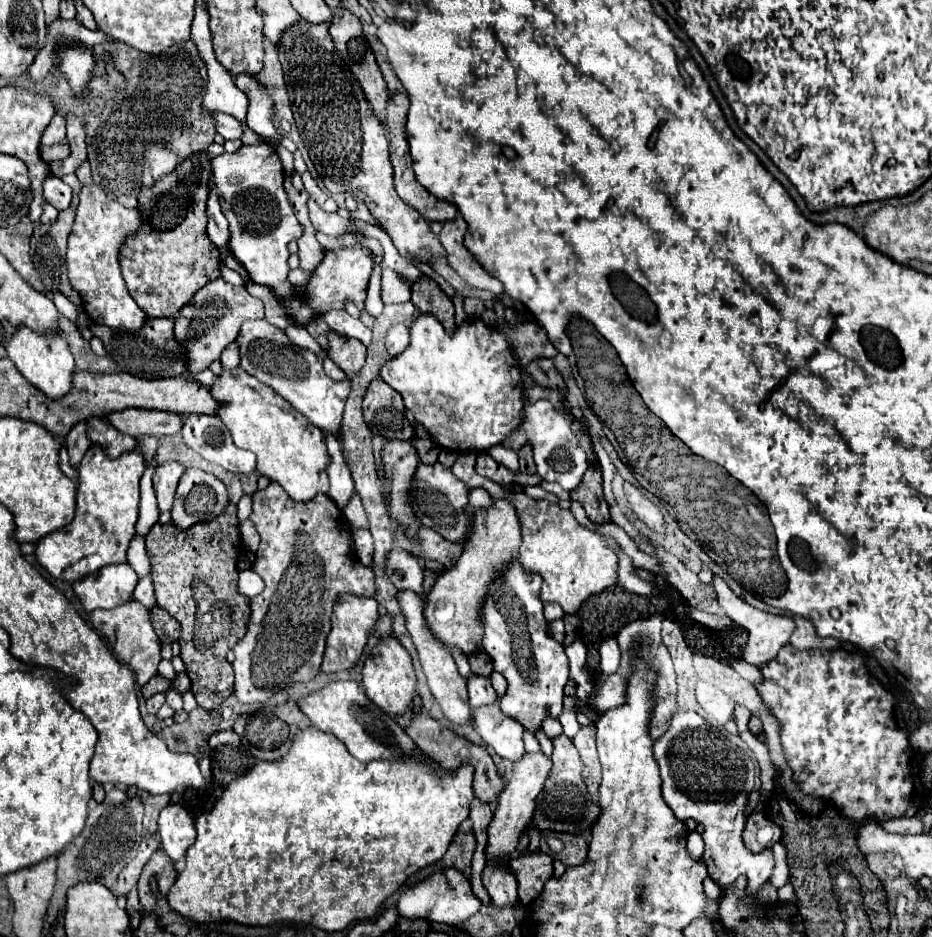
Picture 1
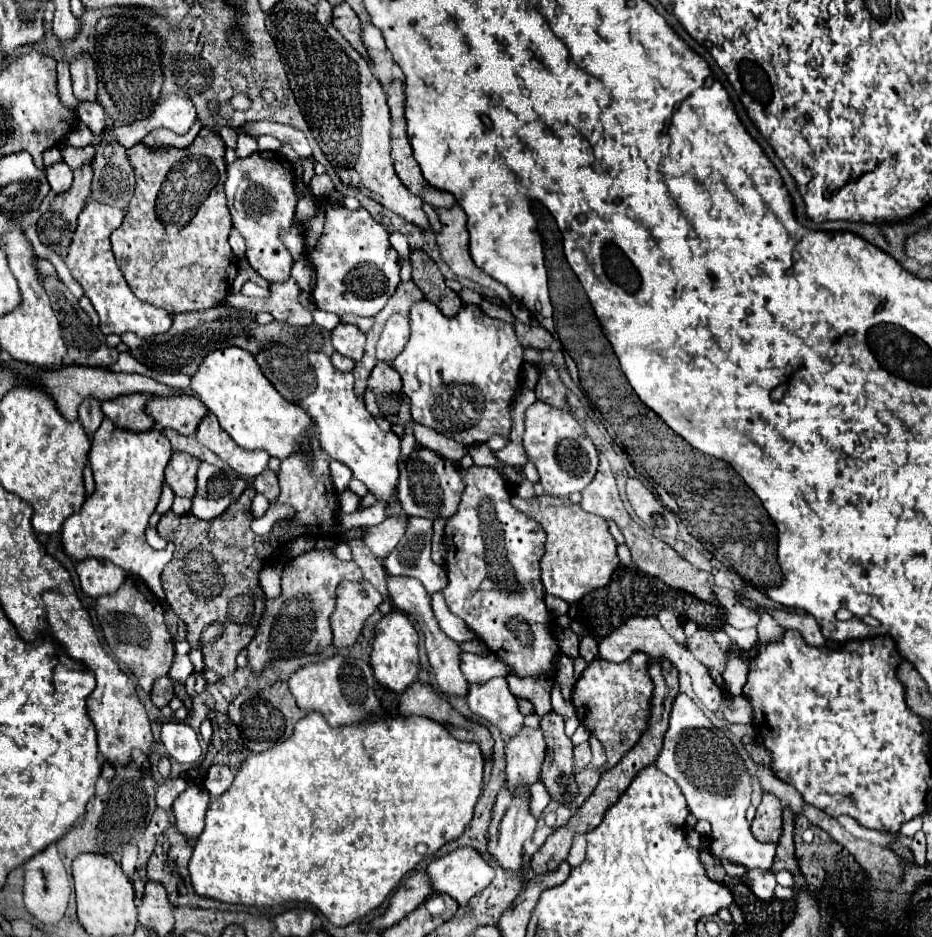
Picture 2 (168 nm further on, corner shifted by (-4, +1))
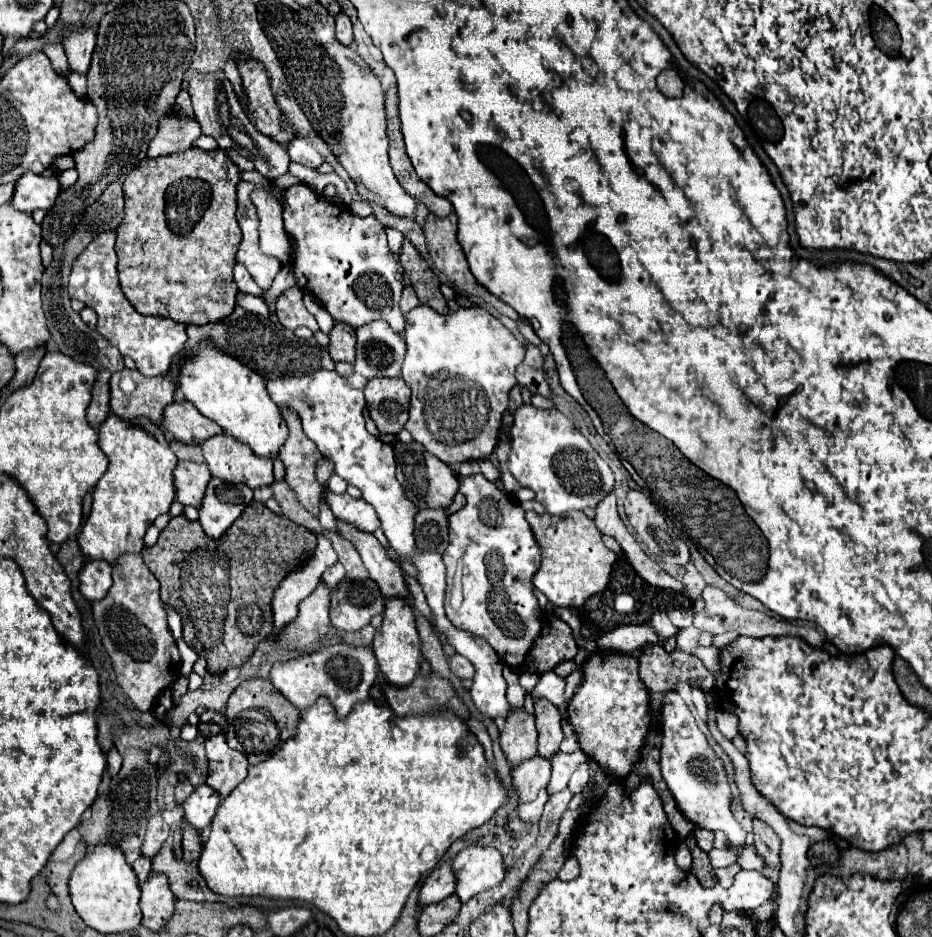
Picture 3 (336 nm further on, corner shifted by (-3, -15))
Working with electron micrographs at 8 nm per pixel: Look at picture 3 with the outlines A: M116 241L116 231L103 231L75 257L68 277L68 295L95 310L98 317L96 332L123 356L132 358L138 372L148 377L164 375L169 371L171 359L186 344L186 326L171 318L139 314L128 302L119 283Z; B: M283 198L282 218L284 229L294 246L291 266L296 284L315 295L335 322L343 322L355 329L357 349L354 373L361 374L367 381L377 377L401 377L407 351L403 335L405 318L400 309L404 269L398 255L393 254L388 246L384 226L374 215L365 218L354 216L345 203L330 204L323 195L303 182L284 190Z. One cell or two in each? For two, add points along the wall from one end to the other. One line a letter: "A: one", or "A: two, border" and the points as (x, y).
A: one
B: two, border (355, 329), (374, 319), (383, 319), (395, 331), (402, 334)

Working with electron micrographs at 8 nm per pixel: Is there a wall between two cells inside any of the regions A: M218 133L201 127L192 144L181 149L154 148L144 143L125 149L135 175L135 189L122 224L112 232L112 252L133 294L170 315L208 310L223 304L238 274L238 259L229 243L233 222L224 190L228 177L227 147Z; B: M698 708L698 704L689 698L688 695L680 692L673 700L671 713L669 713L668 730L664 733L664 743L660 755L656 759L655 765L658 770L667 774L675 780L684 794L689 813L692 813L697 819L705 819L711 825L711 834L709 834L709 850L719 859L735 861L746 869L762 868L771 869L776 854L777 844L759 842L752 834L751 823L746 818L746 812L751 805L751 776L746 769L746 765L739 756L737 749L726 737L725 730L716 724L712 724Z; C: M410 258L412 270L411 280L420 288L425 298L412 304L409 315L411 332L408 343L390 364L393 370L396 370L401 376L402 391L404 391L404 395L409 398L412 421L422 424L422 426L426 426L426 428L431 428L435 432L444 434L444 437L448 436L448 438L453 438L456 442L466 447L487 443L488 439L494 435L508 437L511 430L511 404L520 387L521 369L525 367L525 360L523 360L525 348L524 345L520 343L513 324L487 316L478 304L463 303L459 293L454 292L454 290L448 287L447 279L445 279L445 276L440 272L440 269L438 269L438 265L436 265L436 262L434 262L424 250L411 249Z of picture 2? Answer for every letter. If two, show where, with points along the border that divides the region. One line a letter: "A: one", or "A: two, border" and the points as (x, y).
A: one
B: one
C: two, border (425, 296), (445, 315), (449, 316), (459, 310), (463, 303)

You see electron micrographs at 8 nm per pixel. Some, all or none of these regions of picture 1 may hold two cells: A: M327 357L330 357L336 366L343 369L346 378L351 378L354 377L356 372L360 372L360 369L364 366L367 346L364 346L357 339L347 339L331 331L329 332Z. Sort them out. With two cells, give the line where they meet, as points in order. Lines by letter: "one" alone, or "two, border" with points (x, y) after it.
A: one

